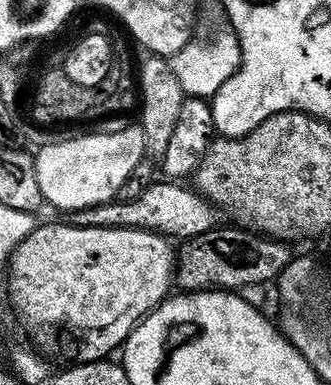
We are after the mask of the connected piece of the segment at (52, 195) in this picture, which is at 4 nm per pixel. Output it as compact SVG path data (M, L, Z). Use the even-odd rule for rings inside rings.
M134 124L115 134L86 134L83 138L54 142L37 151L34 163L45 205L77 212L115 201L133 174L143 169L147 158L145 132L141 125Z

